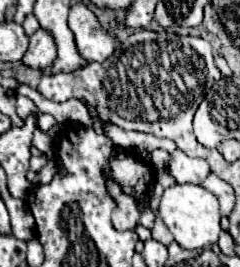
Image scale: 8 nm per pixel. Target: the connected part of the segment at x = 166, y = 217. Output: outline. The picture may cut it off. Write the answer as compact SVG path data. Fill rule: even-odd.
M173 184L165 188L161 202L159 202L159 216L175 236L175 242L181 248L207 248L209 244L215 244L221 232L219 224L219 202L217 198L205 190L203 186L195 184Z

